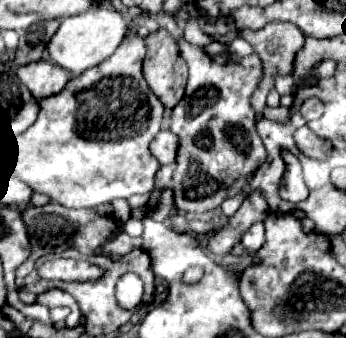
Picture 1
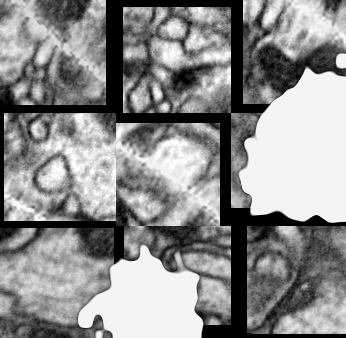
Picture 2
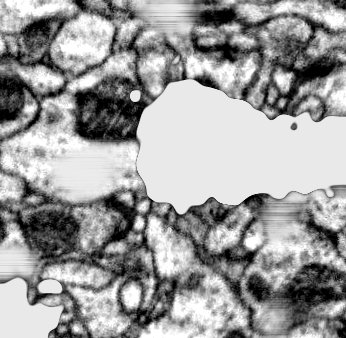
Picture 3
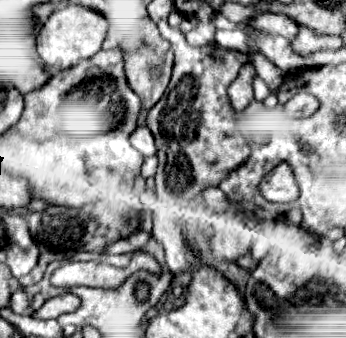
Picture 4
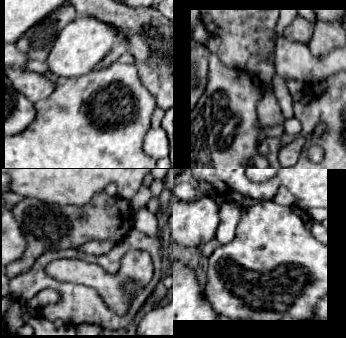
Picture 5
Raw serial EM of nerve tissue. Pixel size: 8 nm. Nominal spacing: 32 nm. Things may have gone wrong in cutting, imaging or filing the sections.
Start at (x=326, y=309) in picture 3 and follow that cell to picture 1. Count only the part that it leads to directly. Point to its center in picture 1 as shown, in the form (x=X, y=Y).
(x=294, y=285)

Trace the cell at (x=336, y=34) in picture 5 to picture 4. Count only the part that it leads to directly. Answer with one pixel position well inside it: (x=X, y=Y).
(x=308, y=41)

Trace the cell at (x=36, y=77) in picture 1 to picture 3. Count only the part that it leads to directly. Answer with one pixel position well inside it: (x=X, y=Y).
(x=41, y=79)

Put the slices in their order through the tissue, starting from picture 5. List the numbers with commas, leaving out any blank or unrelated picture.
5, 2, 4, 3, 1

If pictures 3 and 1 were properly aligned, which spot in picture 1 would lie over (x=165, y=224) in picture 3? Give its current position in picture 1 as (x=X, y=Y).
(x=162, y=229)

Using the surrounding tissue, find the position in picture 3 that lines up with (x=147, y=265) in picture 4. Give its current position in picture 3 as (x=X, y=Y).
(x=138, y=268)

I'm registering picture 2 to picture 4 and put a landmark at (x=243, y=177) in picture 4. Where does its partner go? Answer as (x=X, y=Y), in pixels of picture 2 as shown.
(x=23, y=171)

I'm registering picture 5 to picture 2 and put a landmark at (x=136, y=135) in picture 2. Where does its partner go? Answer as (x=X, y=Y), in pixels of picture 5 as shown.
(x=44, y=23)

